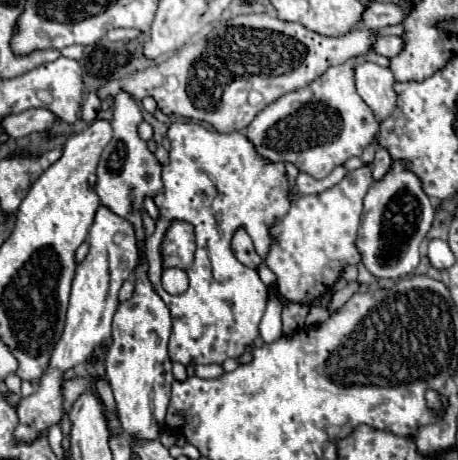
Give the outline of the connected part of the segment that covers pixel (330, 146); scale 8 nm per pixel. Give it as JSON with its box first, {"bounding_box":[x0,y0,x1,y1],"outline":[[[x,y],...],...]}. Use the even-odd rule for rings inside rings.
{"bounding_box":[247,53,389,179],"outline":[[[377,53],[359,55],[341,65],[331,65],[323,77],[311,81],[307,87],[287,93],[267,105],[247,127],[247,137],[255,143],[255,149],[271,161],[291,161],[299,171],[313,175],[315,179],[327,177],[337,165],[343,165],[349,157],[361,155],[365,145],[373,139],[379,123],[373,111],[359,97],[355,89],[355,67],[365,61],[381,61],[389,65],[389,59]],[[299,115],[301,115],[301,151],[299,151]]]}

